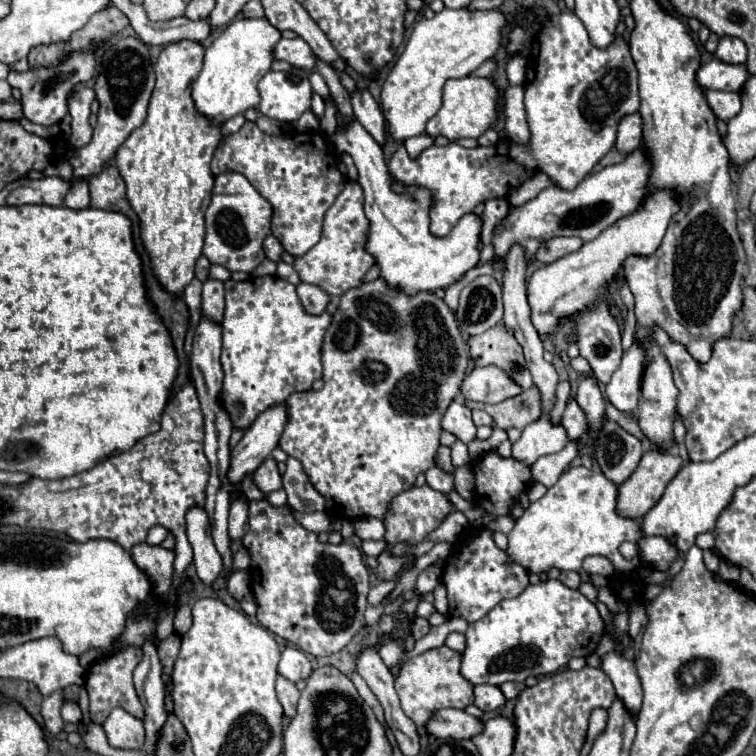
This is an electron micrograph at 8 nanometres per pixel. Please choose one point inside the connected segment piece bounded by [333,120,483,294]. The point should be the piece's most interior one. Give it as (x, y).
(412, 259)

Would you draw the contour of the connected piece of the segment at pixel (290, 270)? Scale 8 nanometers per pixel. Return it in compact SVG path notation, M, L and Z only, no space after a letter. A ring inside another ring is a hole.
M279 262L277 264L277 276L283 278L283 280L287 280L287 282L291 282L291 284L295 284L295 286L301 282L299 280L299 274L295 272L295 268L289 266L289 264L285 264L285 262Z

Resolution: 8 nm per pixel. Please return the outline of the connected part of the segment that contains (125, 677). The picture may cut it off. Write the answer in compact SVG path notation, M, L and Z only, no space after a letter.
M127 646L119 652L115 652L113 656L107 656L99 662L95 662L89 670L87 670L87 682L85 682L85 688L89 692L89 716L93 722L97 724L103 724L105 718L109 716L109 712L117 706L125 708L131 716L135 718L143 718L145 712L143 712L143 706L135 694L135 688L133 688L133 682L131 682L131 674L135 670L135 666L141 662L143 658L143 650L139 646Z

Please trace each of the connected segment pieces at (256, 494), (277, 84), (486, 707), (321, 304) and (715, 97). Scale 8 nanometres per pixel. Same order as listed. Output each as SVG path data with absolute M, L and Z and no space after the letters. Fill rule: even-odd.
M247 475L241 483L242 493L249 501L260 500L265 498L265 495L258 489L252 481L252 475Z
M291 68L289 72L267 72L259 84L257 90L261 94L259 112L263 116L281 120L281 122L293 122L297 120L305 110L311 108L311 84L309 74L299 68Z
M491 684L475 686L475 706L481 708L483 712L497 710L503 704L505 704L505 696L499 686L491 686Z
M301 282L297 286L297 296L299 296L305 312L309 312L309 314L325 312L325 306L329 302L329 296L321 288L317 288L313 284L305 284L305 282Z
M707 90L705 92L709 106L713 108L715 116L721 120L733 118L741 110L741 98L737 92L725 92L725 90Z

